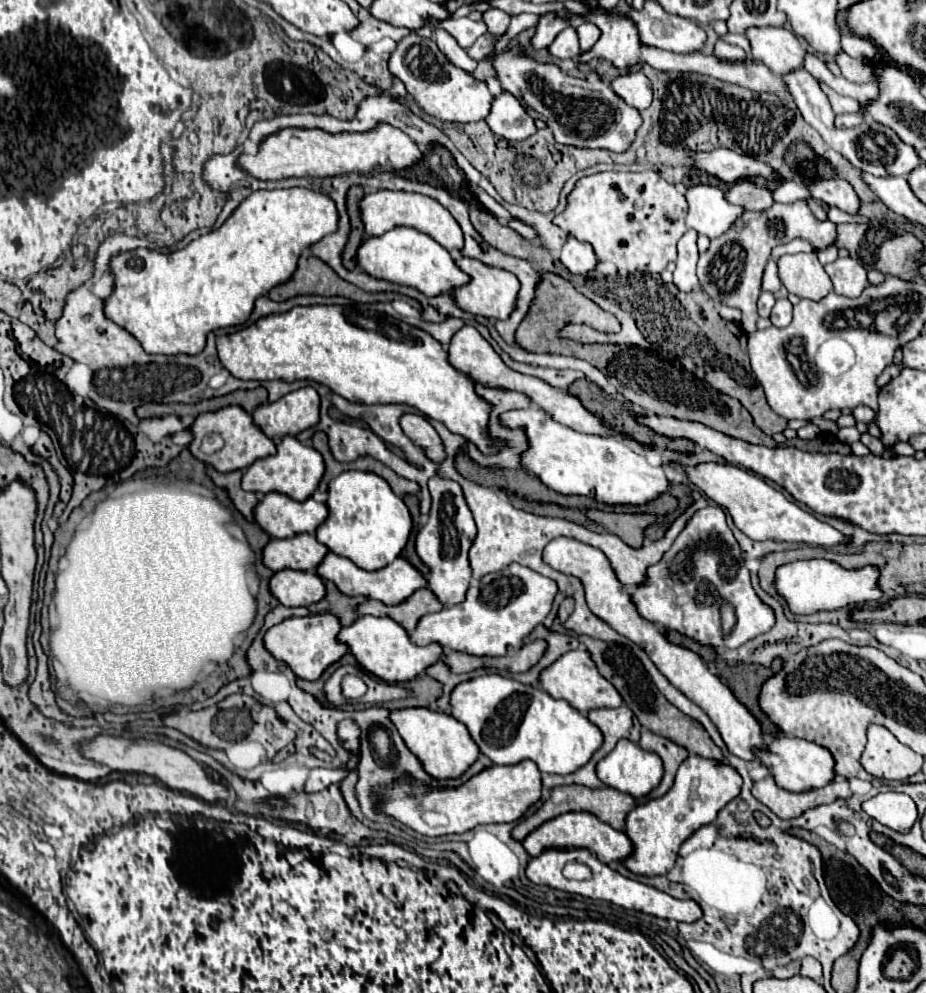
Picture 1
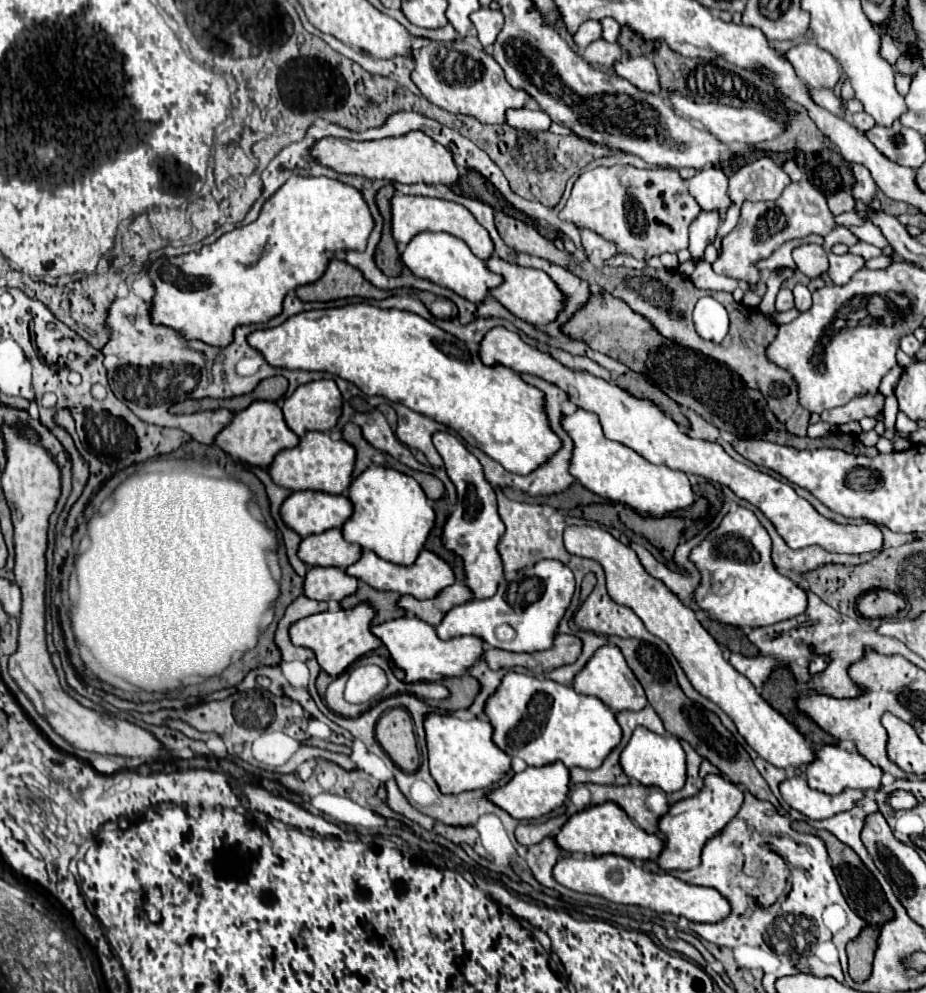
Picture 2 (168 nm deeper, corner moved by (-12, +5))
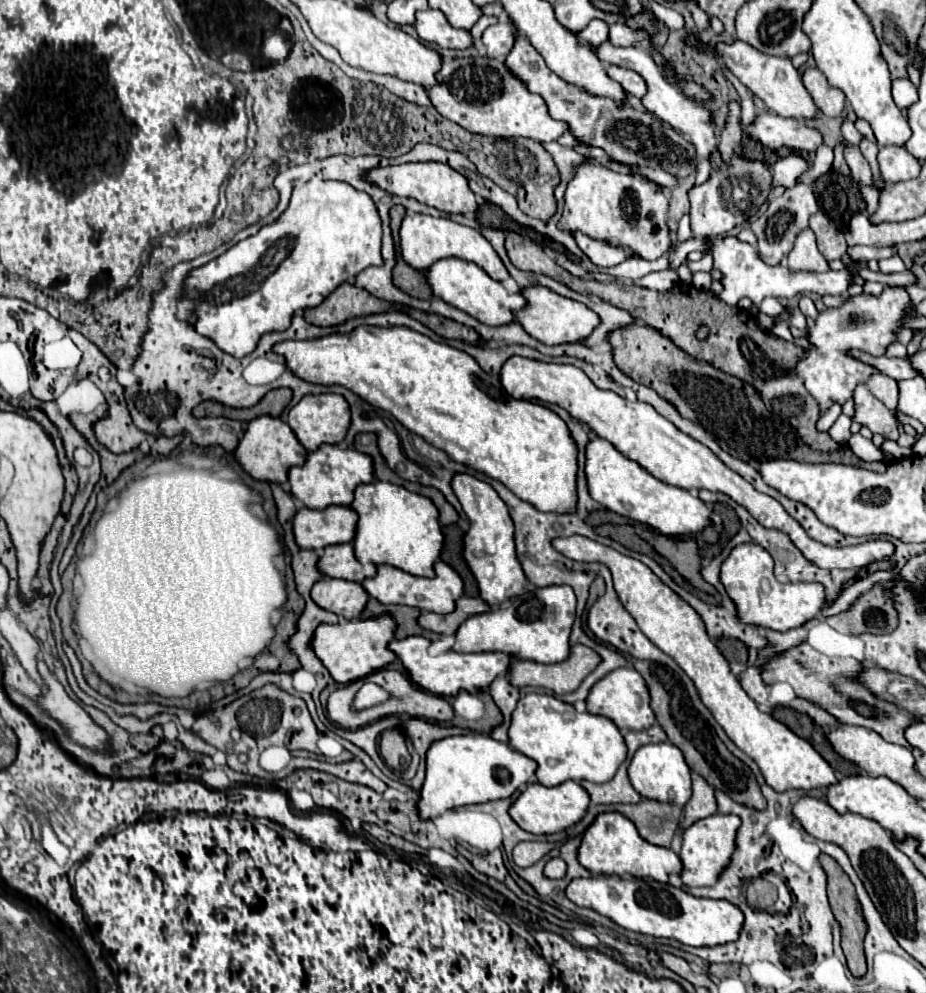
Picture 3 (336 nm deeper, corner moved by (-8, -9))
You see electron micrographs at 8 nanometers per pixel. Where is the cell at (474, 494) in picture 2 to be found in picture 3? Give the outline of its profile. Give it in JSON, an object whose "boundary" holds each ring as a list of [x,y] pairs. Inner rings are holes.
{"boundary":[[[466,472],[454,474],[450,484],[452,484],[456,498],[462,504],[464,514],[468,516],[468,522],[470,522],[470,528],[462,540],[464,542],[462,556],[476,578],[480,598],[490,606],[490,610],[498,610],[504,600],[518,596],[526,590],[524,588],[526,576],[516,560],[514,526],[512,526],[512,520],[508,516],[508,508],[490,484],[474,478]]]}

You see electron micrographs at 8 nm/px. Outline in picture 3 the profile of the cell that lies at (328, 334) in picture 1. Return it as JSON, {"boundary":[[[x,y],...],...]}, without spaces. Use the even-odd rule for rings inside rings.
{"boundary":[[[358,326],[348,334],[330,334],[314,340],[286,340],[274,346],[274,352],[286,358],[286,368],[312,384],[340,384],[374,408],[390,412],[410,432],[422,436],[428,444],[442,448],[452,460],[472,466],[510,488],[520,500],[534,504],[540,512],[572,512],[576,504],[576,444],[564,420],[546,406],[524,398],[504,394],[500,382],[482,372],[478,362],[448,344],[434,342],[428,336],[406,326]]]}

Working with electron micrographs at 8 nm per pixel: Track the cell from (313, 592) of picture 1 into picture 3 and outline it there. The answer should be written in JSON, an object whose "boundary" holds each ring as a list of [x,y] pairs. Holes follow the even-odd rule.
{"boundary":[[[322,576],[322,580],[314,584],[310,596],[320,608],[344,616],[348,620],[358,618],[368,600],[366,590],[358,582],[336,580],[328,576]]]}

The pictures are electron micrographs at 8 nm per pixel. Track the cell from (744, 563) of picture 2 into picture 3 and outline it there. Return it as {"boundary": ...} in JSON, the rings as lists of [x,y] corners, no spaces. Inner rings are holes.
{"boundary":[[[754,542],[738,544],[730,550],[728,558],[720,566],[720,582],[726,588],[726,594],[736,604],[736,614],[742,624],[770,628],[786,632],[802,626],[804,622],[816,618],[824,606],[824,588],[816,582],[798,582],[798,584],[780,584],[772,572],[772,556]]]}

